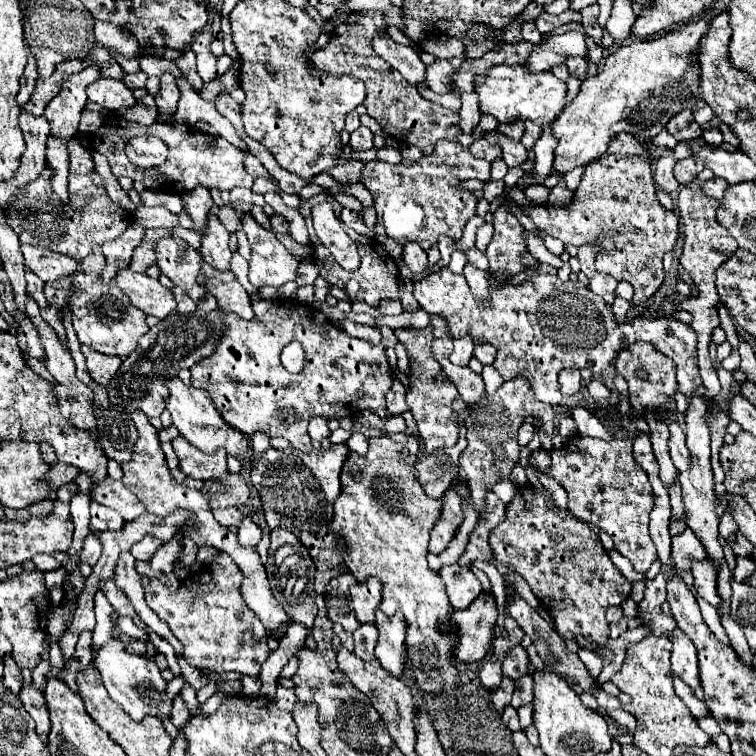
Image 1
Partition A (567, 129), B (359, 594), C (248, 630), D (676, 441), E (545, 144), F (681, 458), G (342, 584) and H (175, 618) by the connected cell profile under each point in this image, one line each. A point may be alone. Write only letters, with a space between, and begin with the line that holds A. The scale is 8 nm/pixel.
A
B
C H
D F
E
G

